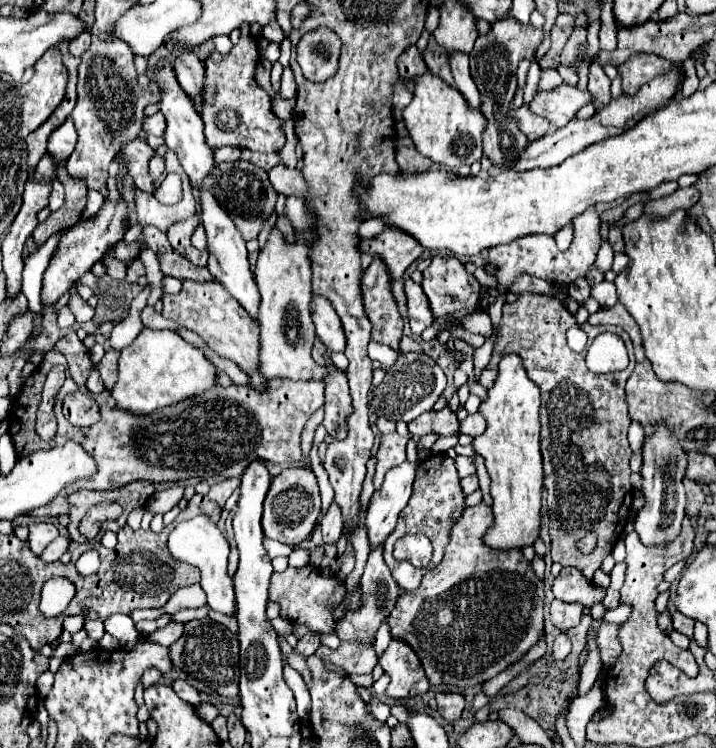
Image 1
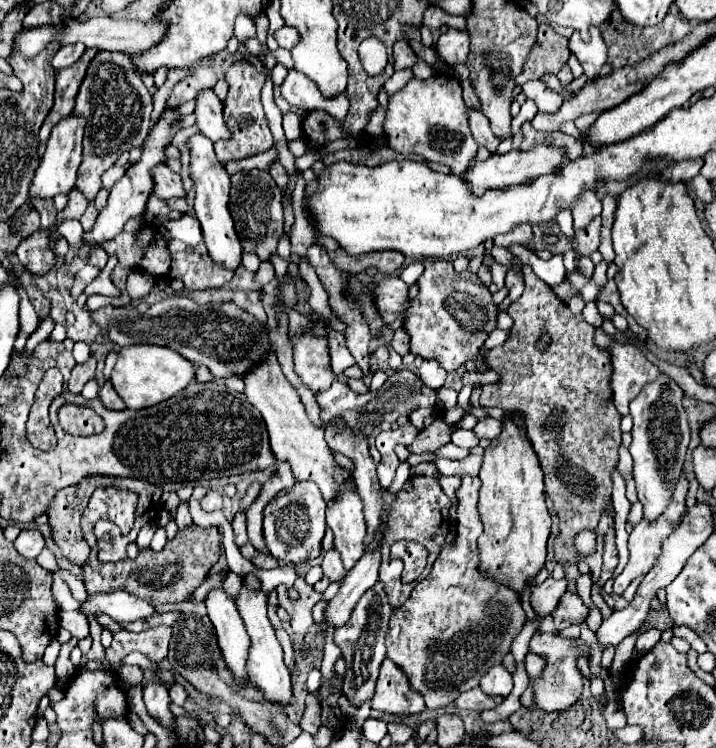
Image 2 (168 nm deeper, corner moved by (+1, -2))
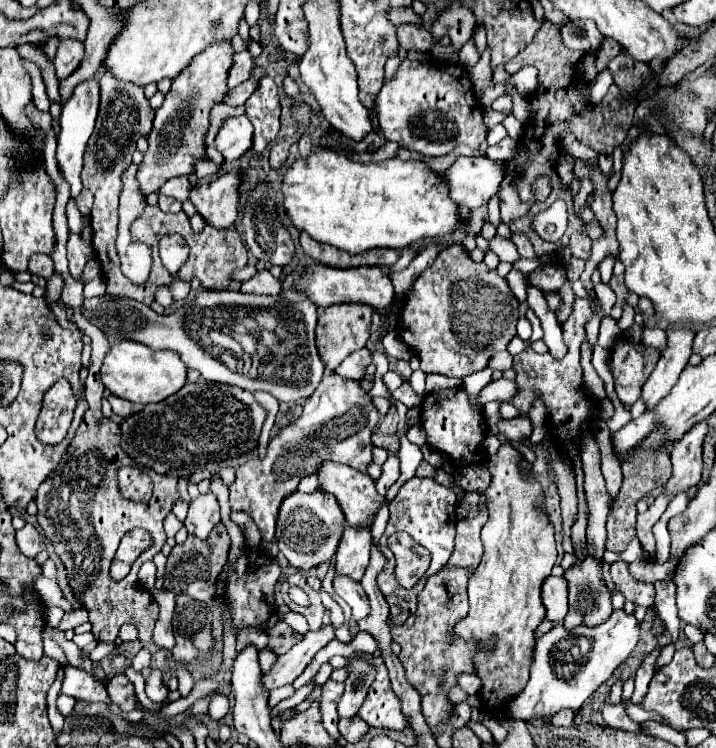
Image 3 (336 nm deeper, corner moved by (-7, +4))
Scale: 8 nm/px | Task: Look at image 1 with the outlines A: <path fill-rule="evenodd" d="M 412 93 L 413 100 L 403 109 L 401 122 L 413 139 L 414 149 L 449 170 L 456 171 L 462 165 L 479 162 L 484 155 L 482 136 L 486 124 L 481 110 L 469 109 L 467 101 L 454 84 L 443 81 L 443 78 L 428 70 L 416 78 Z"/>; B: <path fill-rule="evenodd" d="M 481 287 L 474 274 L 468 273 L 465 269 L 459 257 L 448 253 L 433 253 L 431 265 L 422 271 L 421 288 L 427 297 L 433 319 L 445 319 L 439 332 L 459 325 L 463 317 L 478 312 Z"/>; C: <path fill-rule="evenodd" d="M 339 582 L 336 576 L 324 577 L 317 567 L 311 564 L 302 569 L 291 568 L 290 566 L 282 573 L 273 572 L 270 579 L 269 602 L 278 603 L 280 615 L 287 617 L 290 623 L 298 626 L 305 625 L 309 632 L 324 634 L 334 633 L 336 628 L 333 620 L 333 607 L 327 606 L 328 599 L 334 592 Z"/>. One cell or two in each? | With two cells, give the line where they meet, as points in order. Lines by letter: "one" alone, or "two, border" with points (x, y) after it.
A: one
B: one
C: one

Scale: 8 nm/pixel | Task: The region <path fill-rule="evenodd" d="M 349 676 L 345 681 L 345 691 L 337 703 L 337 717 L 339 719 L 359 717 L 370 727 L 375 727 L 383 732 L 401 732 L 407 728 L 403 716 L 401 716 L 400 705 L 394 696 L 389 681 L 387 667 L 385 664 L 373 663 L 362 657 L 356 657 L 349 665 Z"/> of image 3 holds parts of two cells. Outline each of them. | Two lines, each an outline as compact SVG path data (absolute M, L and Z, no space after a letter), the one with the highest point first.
M356 657L349 665L349 676L345 681L345 691L337 703L337 717L339 719L350 718L356 715L368 694L368 688L374 682L376 671L371 661L362 657Z
M371 664L376 671L374 682L368 688L368 694L364 702L361 702L360 709L357 709L355 717L383 732L401 732L407 728L407 724L391 689L387 667L385 664Z

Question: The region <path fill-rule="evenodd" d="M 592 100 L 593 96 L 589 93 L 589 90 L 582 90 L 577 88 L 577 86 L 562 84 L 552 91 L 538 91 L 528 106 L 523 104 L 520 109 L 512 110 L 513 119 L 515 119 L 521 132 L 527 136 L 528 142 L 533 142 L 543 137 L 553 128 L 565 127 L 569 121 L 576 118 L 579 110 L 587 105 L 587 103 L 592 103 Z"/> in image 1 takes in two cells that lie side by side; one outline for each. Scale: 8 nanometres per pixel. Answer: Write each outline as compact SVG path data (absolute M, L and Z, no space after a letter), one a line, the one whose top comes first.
M562 84L552 91L538 91L528 105L537 115L550 121L553 128L565 127L587 103L592 103L589 90Z
M523 104L520 109L512 110L512 114L521 132L527 136L528 142L536 141L553 129L550 121L533 113L527 105Z

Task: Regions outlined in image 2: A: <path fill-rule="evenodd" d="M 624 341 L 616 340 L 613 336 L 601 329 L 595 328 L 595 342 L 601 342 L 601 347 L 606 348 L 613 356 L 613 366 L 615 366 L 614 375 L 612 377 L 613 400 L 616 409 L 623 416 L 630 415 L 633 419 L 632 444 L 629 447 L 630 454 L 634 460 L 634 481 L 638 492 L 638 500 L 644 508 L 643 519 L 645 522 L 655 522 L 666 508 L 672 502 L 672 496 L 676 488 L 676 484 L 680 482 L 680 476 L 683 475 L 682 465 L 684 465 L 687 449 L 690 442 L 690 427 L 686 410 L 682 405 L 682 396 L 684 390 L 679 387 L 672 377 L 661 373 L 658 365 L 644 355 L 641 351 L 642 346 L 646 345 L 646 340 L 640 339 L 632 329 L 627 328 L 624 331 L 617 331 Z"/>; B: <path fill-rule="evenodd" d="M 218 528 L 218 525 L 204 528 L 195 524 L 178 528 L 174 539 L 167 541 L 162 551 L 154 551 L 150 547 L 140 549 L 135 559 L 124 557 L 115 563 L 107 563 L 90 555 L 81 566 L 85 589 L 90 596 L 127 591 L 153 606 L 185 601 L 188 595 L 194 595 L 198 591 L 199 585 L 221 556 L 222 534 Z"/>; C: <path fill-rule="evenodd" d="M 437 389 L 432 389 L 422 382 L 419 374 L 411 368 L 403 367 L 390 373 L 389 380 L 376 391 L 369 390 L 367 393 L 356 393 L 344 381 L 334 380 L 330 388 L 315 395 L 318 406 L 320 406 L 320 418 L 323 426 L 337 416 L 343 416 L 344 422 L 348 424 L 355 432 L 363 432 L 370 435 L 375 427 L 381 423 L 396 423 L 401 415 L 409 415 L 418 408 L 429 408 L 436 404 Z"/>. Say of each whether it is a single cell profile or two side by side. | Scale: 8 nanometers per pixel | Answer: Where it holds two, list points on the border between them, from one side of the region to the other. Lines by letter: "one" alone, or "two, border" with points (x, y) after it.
A: two, border (661, 373), (629, 403), (629, 413)
B: one
C: one

